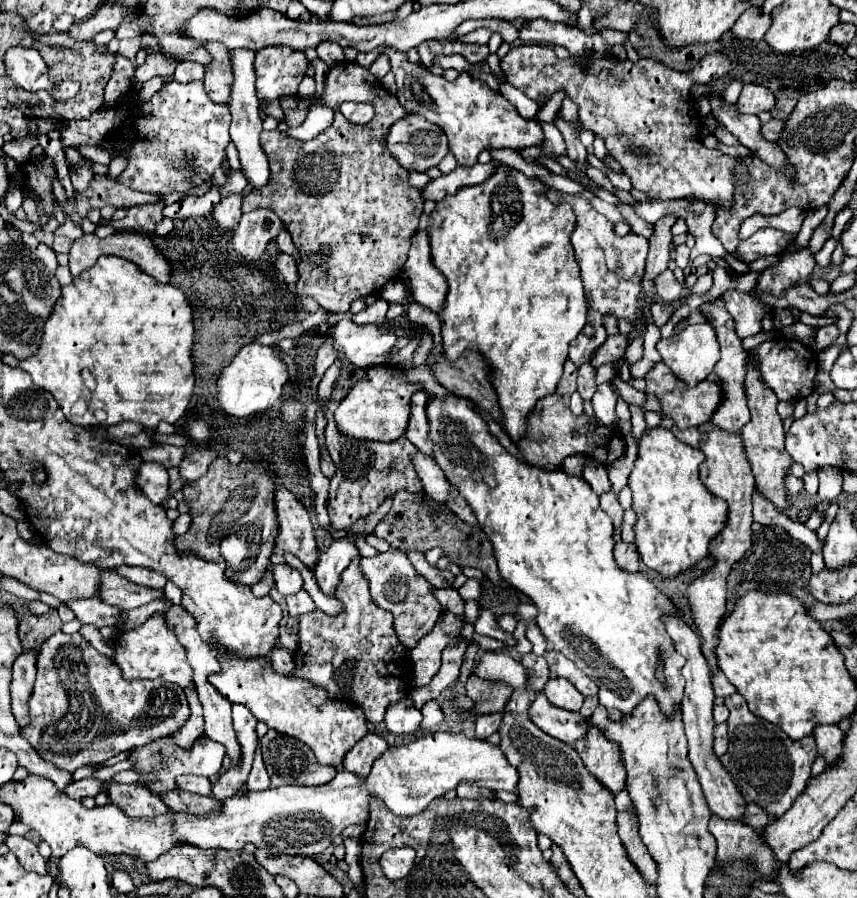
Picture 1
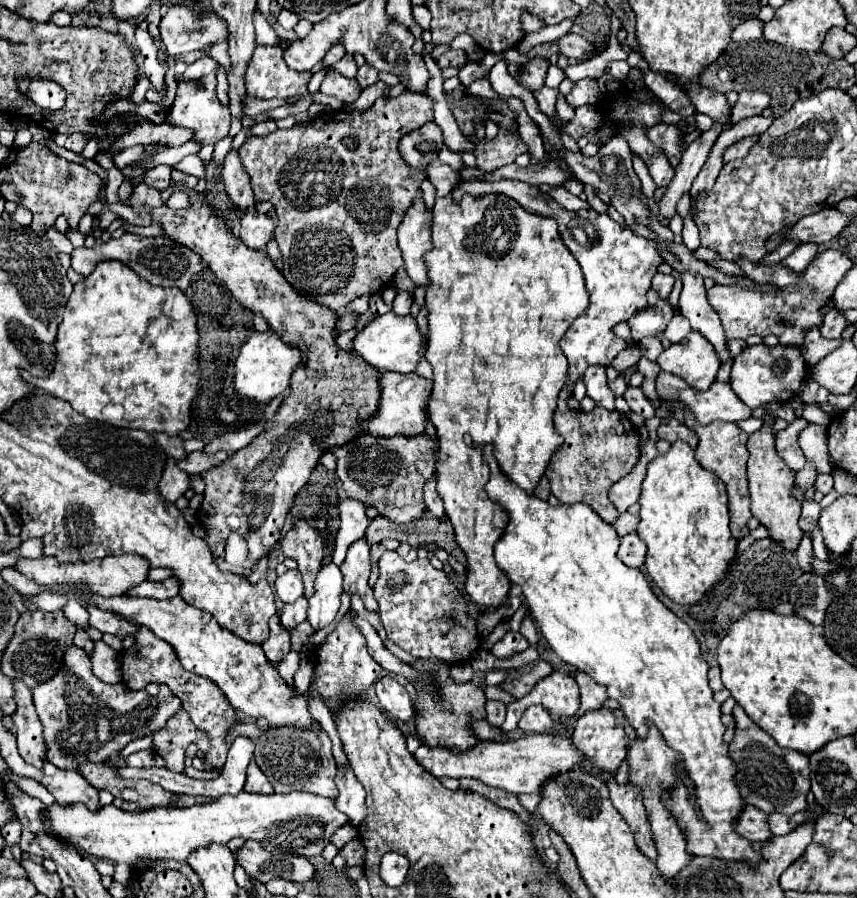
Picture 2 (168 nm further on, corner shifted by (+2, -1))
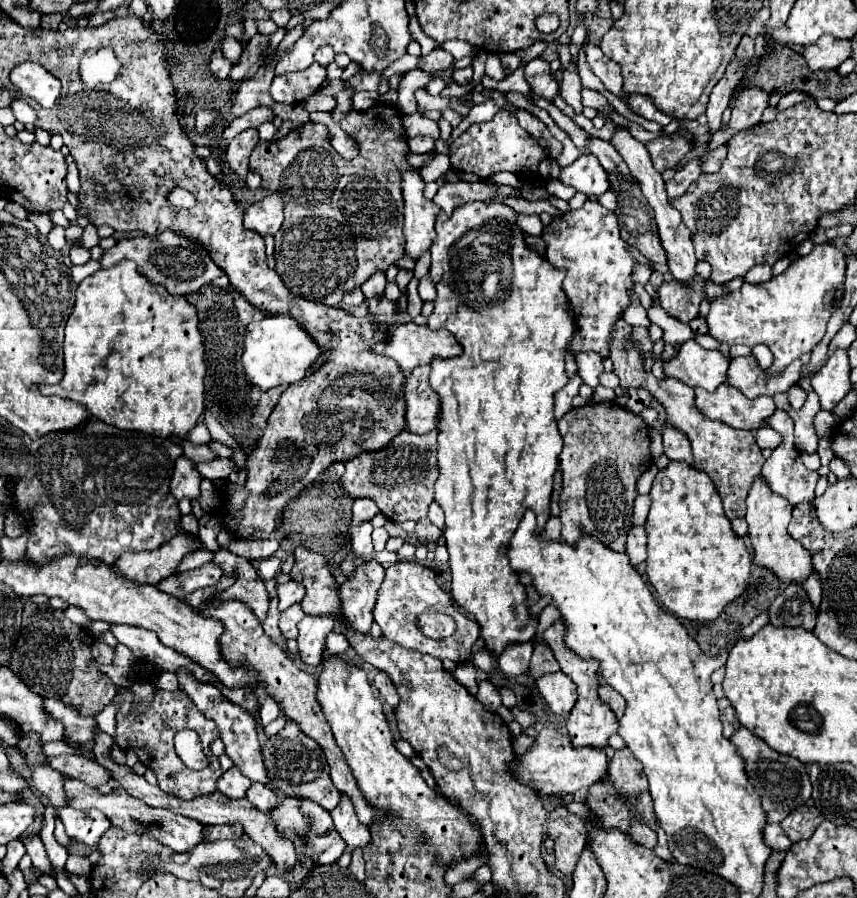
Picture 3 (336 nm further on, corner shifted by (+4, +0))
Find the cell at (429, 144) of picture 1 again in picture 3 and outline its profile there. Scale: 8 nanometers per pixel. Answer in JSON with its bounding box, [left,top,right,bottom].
[408,136,434,154]

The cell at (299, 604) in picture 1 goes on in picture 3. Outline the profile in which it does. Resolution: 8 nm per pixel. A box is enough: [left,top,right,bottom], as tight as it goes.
[280,604,304,640]

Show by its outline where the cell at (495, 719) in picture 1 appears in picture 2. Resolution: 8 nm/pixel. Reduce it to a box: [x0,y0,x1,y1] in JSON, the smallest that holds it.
[486,701,506,727]

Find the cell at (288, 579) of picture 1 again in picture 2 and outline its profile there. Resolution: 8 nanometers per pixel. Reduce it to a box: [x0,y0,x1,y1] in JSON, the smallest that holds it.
[274,569,304,603]

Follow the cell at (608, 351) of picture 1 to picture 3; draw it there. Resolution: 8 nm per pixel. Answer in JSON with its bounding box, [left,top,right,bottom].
[658,276,728,324]

